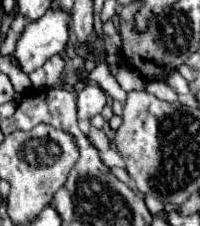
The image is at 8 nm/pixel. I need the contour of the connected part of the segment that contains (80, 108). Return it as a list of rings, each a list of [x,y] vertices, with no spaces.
[[[89,83],[83,91],[77,95],[77,117],[79,119],[91,119],[93,115],[101,113],[105,107],[105,93],[97,83]]]

